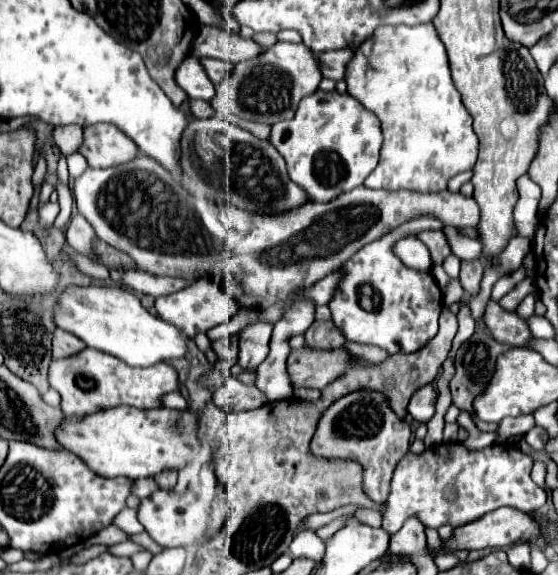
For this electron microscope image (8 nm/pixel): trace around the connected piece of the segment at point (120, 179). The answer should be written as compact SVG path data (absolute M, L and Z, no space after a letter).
M138 155L118 167L88 169L74 181L74 199L78 211L90 221L96 235L114 249L128 253L142 271L156 277L180 277L186 281L196 281L200 275L216 279L232 299L248 309L266 309L278 301L286 301L298 287L310 287L334 273L352 253L420 213L434 213L450 227L476 227L480 221L480 207L474 197L450 191L388 193L362 185L328 203L306 203L282 215L256 215L192 197L166 167L148 155Z

